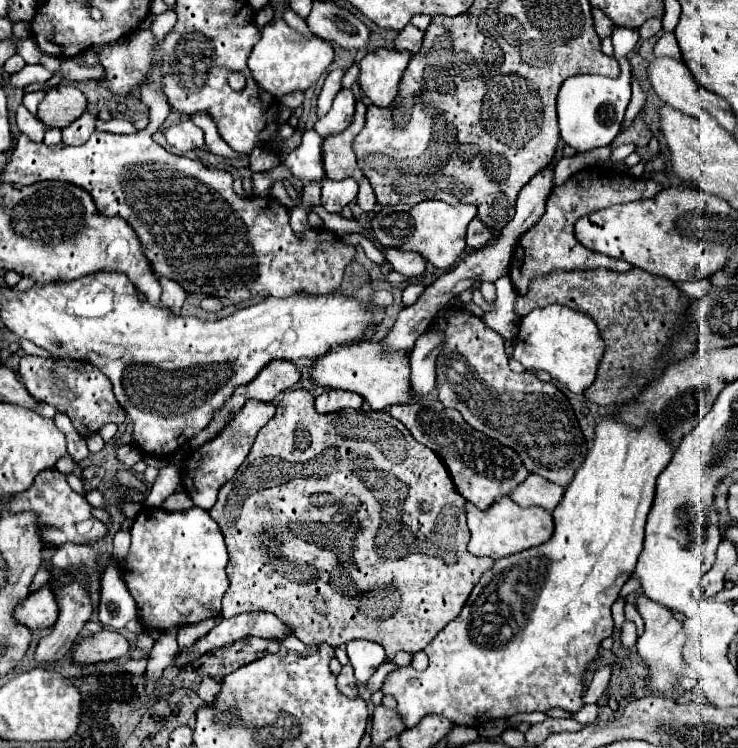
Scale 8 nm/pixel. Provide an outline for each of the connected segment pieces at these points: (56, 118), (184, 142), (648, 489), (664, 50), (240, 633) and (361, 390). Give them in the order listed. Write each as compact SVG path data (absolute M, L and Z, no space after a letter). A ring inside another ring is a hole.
M61 83L45 93L43 101L39 103L37 115L45 125L63 129L81 117L81 113L85 111L85 105L87 105L87 99L77 87Z
M181 119L177 125L167 127L163 133L165 133L167 143L177 147L179 151L201 149L205 145L203 131L197 125L193 125L189 119Z
M631 401L617 403L617 405L611 407L609 413L599 415L595 419L593 447L591 447L585 463L581 465L581 469L575 473L573 481L567 485L559 507L553 511L553 519L555 519L553 537L539 547L533 547L533 549L527 549L527 551L521 551L521 553L515 553L515 555L509 555L505 559L495 561L495 565L481 575L479 583L473 587L473 591L471 591L463 611L457 615L457 619L453 619L443 631L439 631L439 635L425 647L425 653L429 657L429 667L425 671L417 671L411 665L407 665L407 667L393 669L387 675L387 679L381 685L381 691L383 691L383 695L393 695L395 697L397 713L401 715L401 721L405 723L407 729L419 725L419 721L427 715L441 715L441 717L449 719L453 725L479 727L485 721L505 719L505 717L511 717L515 713L533 713L533 711L547 713L549 709L563 709L563 711L569 711L569 713L577 713L585 705L583 703L583 687L585 687L587 669L593 663L593 659L597 659L601 641L613 633L611 605L617 601L623 583L631 577L633 569L635 569L635 563L637 563L637 557L643 551L643 531L645 531L645 521L647 521L647 515L651 511L653 497L655 497L655 481L657 481L659 473L669 465L669 461L673 457L673 451L675 451L673 445L669 443L669 439L665 439L665 435L657 427L655 419L647 421L639 429L629 427L625 421L619 419L623 405L629 405L629 403Z
M663 31L661 33L661 37L657 39L657 45L655 45L655 55L669 55L669 57L681 59L677 39L675 39L673 31Z
M271 613L235 615L235 617L229 617L229 619L221 619L215 629L211 629L207 635L197 639L197 643L191 645L189 649L181 651L179 657L175 659L175 665L191 663L199 655L203 655L203 653L207 653L207 651L211 651L215 647L223 647L227 643L239 641L243 637L255 635L255 637L267 637L267 639L281 639L281 637L285 637L289 633L291 633L289 627L285 623L281 623Z
M359 341L353 345L341 345L319 357L311 367L311 381L327 389L343 389L361 395L375 411L397 403L409 403L409 355L383 355L381 343Z

